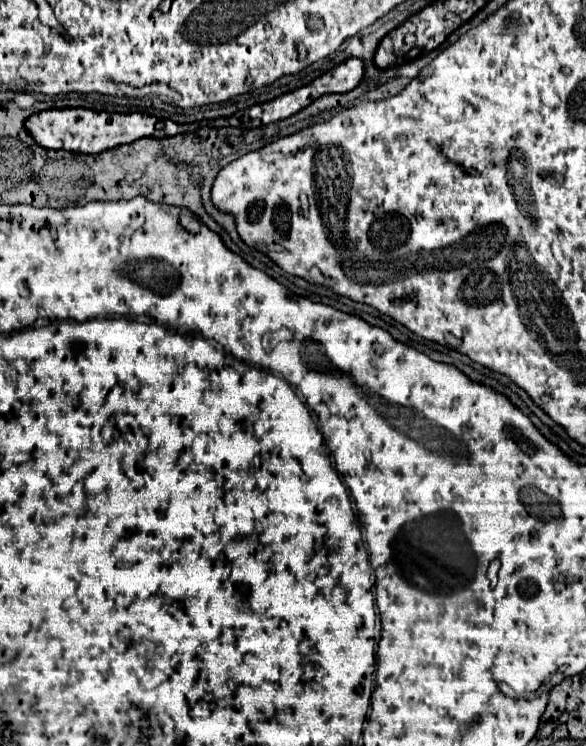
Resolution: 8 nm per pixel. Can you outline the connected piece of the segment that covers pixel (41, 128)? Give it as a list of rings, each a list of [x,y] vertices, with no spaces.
[[[62,108],[62,110],[44,110],[26,118],[26,130],[34,138],[36,144],[50,150],[68,150],[82,154],[98,154],[102,150],[130,144],[142,136],[158,136],[154,128],[156,116],[150,114],[116,114],[116,112],[96,112],[88,108]]]

